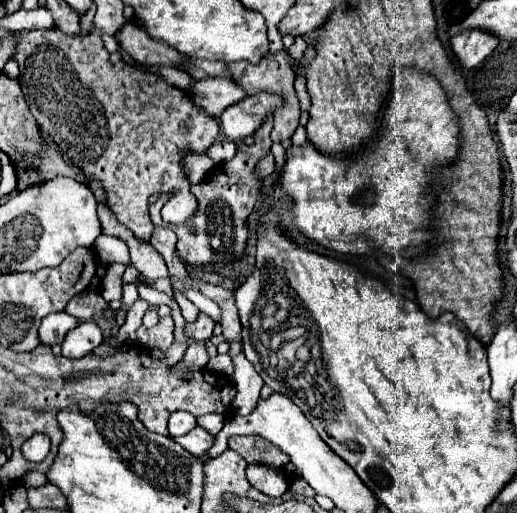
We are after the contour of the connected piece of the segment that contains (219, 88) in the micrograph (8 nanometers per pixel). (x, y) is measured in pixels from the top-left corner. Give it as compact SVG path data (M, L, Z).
M212 77L212 79L202 79L196 81L194 87L190 89L194 95L196 103L202 103L210 115L222 115L224 109L228 109L234 103L240 103L246 99L246 91L238 87L238 83L230 81L228 77Z

